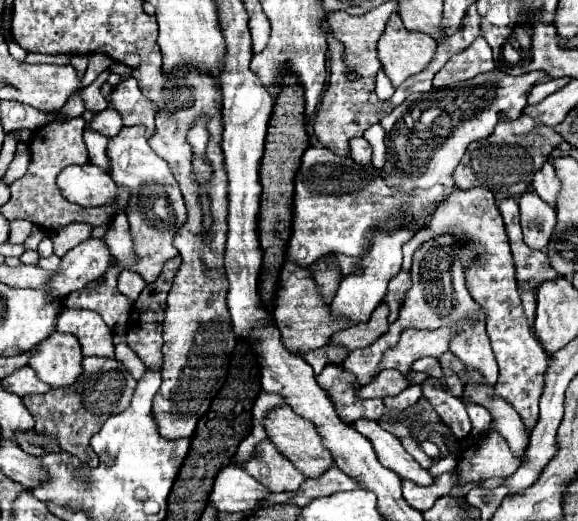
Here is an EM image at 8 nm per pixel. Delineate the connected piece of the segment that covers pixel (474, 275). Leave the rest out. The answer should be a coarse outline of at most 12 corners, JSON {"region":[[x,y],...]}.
{"region":[[454,190],[404,244],[402,270],[440,234],[470,260],[496,392],[532,430],[548,354],[532,336],[494,194]]}

